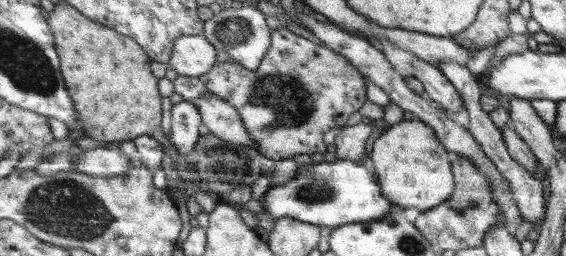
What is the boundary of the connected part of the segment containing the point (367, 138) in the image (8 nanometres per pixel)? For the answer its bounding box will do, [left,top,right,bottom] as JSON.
[334,121,378,161]

